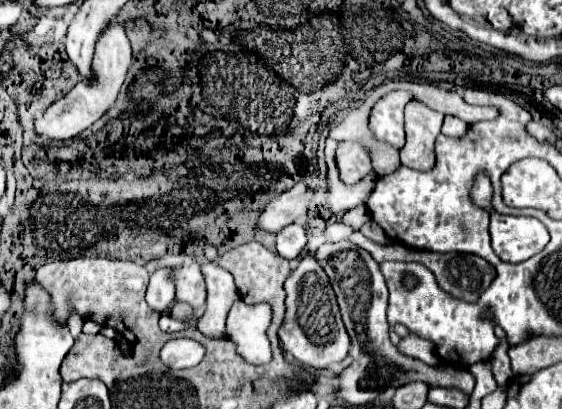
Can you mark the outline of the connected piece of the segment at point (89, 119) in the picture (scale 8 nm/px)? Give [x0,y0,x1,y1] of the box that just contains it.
[35,24,133,140]

